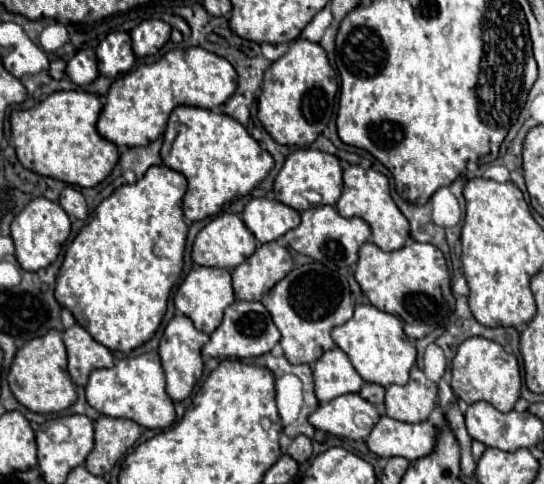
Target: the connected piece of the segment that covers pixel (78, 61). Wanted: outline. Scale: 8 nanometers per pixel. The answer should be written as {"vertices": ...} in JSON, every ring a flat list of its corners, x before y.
{"vertices":[[84,48,72,60,68,60,66,74,78,86,84,86,84,84,90,84,92,80,96,80,96,76,98,76,98,60,96,60,94,50]]}

